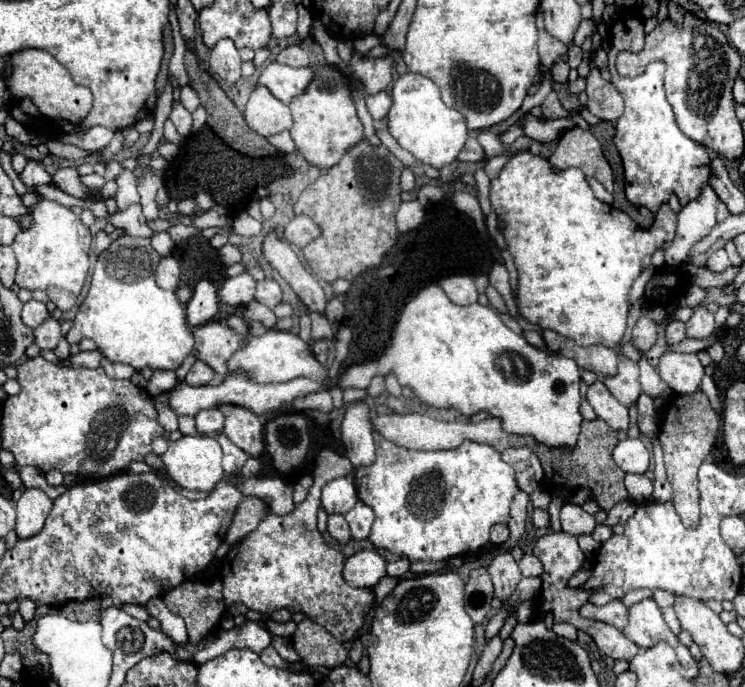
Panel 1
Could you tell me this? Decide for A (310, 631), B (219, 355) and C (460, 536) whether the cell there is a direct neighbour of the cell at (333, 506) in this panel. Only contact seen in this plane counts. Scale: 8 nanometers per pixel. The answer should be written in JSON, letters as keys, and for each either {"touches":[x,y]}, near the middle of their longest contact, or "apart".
{"A":"apart","B":"apart","C":{"touches":[355,491]}}

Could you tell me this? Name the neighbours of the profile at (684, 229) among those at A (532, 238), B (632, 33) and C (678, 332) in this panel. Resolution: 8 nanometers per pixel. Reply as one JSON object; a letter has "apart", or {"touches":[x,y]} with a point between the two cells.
{"A":{"touches":[674,233]},"B":{"touches":[697,198]},"C":"apart"}

